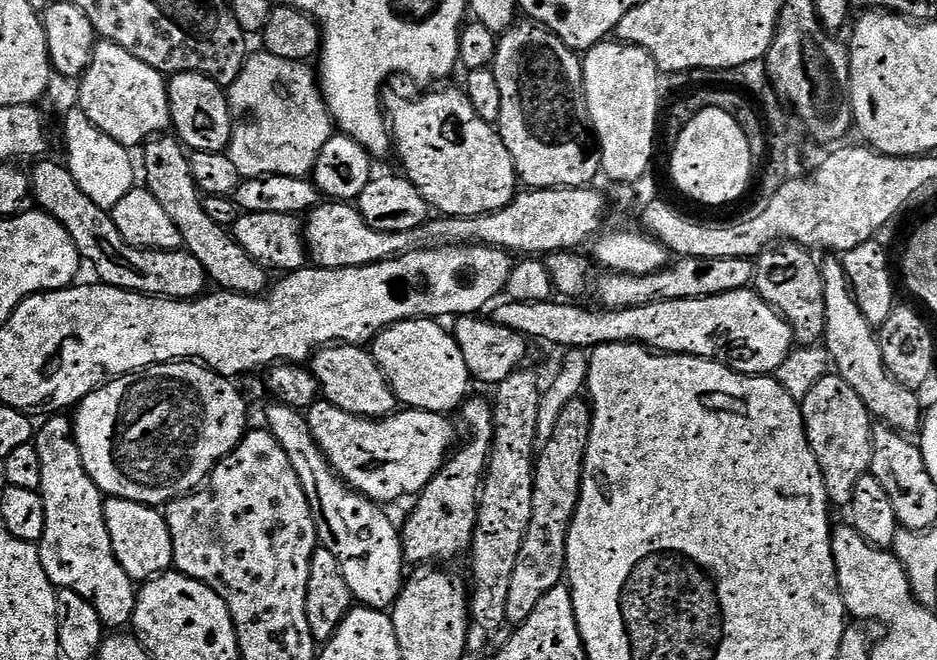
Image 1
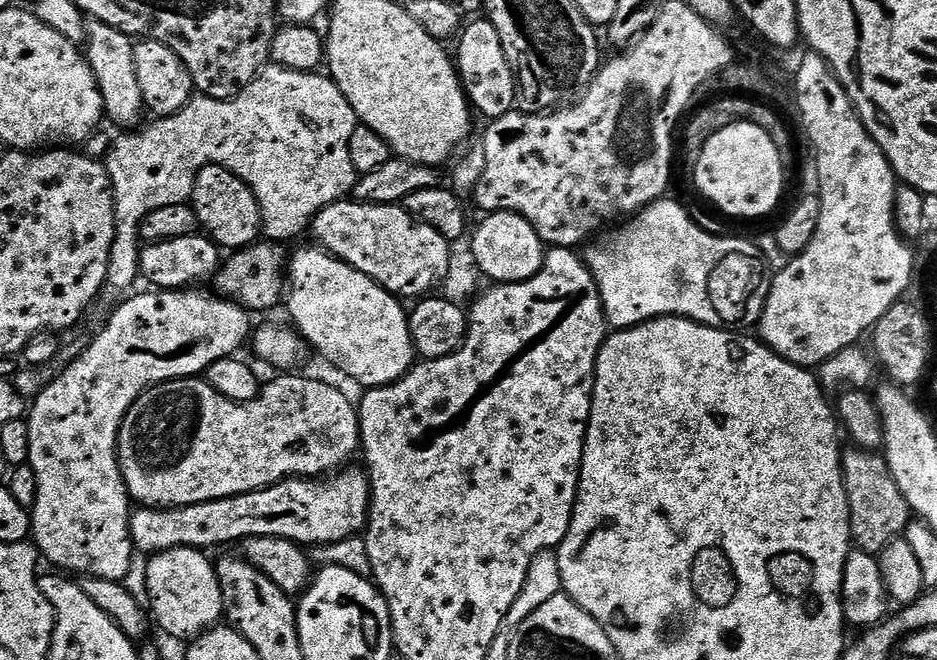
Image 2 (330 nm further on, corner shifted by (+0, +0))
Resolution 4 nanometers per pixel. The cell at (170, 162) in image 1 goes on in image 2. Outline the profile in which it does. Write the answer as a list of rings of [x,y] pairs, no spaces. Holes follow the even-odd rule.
[[[89,19],[87,26],[86,59],[102,94],[104,116],[112,119],[120,130],[135,129],[141,123],[140,115],[145,115],[146,109],[138,82],[138,69],[134,67],[136,44],[133,37],[122,30],[114,30],[114,26],[106,26],[106,22],[94,19]]]

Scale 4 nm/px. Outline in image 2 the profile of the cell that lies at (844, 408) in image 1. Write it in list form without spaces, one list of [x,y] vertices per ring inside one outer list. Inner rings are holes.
[[[852,446],[841,455],[840,469],[844,472],[844,489],[848,499],[848,509],[852,519],[852,543],[859,551],[879,554],[891,540],[903,537],[904,528],[910,519],[910,509],[902,490],[898,490],[898,482],[894,482],[894,474],[890,474],[888,461],[879,451]]]

